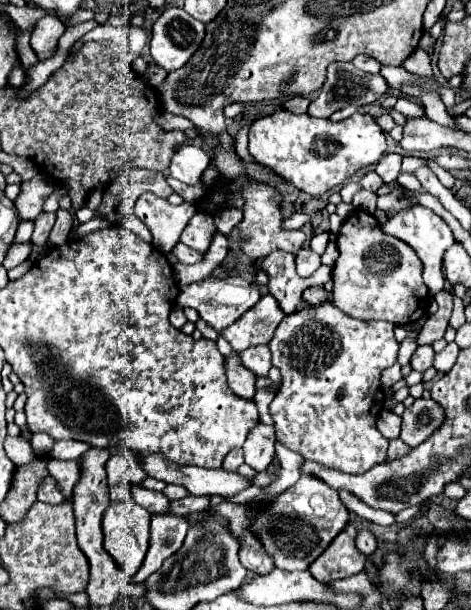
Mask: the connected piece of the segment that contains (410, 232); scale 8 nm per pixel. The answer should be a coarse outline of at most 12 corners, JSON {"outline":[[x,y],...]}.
{"outline":[[417,206],[381,226],[423,262],[433,294],[445,284],[441,258],[455,242],[433,210]]}

